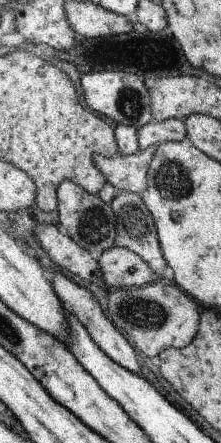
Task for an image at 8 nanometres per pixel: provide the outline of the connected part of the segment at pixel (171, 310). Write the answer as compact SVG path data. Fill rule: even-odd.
M156 281L142 287L113 289L108 299L109 321L129 343L152 359L168 348L186 347L197 337L201 307L173 281Z

